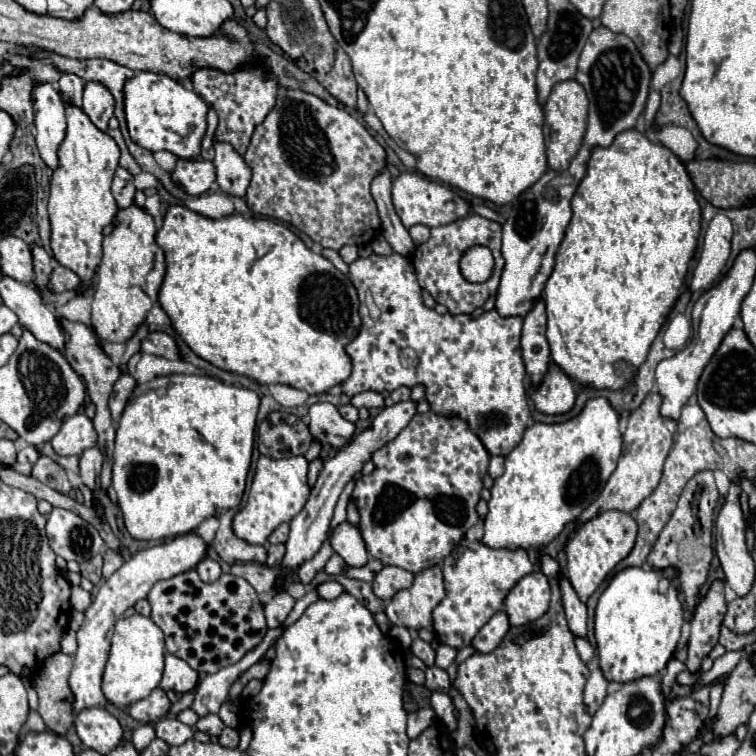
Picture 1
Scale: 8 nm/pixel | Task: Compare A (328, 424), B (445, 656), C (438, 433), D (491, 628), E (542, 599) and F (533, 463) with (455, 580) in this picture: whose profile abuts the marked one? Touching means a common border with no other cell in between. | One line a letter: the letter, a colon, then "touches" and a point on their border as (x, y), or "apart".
A: apart
B: touches (450, 645)
C: touches (451, 550)
D: touches (485, 623)
E: touches (514, 585)
F: touches (504, 547)

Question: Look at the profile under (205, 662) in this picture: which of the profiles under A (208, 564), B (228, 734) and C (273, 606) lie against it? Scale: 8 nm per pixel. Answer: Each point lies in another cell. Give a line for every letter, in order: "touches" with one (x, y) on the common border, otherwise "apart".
A: touches (206, 581)
B: apart
C: touches (265, 618)

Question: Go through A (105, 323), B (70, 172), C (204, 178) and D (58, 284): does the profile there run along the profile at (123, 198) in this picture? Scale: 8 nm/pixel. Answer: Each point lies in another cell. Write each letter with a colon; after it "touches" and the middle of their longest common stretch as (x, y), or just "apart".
A: touches (127, 206)
B: touches (110, 187)
C: apart
D: apart

